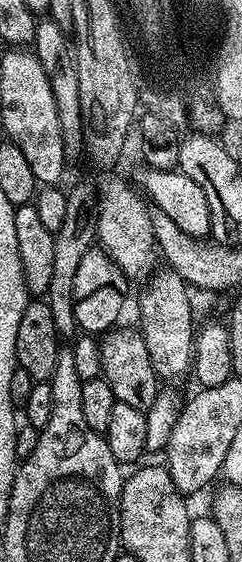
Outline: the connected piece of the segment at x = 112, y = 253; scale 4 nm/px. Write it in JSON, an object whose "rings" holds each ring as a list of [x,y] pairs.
{"rings":[[[122,179],[99,181],[98,189],[96,187],[98,216],[96,243],[101,251],[126,274],[127,280],[144,279],[146,281],[155,274],[154,262],[159,262],[160,256],[156,237],[152,233],[151,208],[147,200],[133,186],[131,187]]]}

